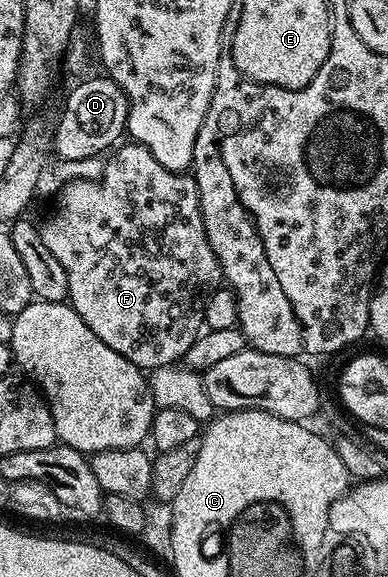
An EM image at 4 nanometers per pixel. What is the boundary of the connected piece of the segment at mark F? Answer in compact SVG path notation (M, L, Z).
M127 142L119 146L107 158L105 171L97 181L74 180L64 185L59 192L60 199L54 214L40 225L41 235L46 247L56 255L57 262L64 267L68 275L68 304L80 315L80 319L90 327L101 341L106 343L112 350L119 352L124 359L128 359L143 371L153 371L181 362L185 358L188 347L203 332L206 305L211 294L216 292L223 284L222 268L212 247L208 243L208 235L202 218L202 208L199 203L199 189L194 177L188 173L176 173L168 171L162 163L159 163L152 153L137 142Z

